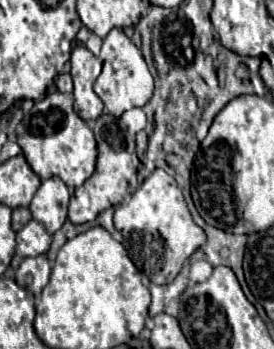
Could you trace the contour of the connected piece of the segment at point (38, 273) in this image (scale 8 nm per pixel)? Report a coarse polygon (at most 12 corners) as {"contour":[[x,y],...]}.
{"contour":[[46,254],[24,258],[16,284],[40,296],[50,278]]}

